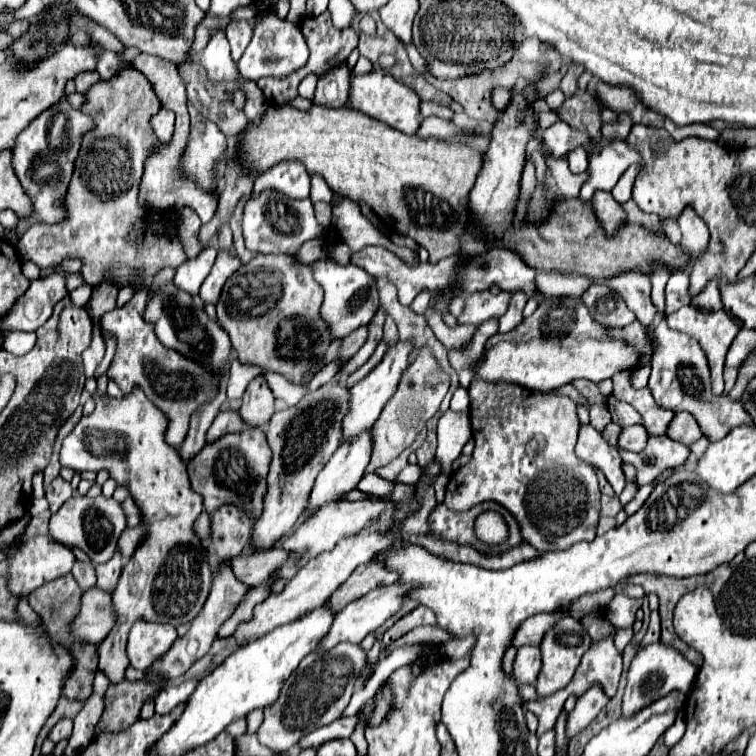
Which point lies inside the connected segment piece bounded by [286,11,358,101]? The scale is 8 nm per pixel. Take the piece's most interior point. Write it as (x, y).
(328, 45)

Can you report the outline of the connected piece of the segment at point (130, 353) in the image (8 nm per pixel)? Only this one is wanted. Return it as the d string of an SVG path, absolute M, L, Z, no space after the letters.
M136 293L122 309L108 311L102 317L104 335L112 335L116 339L116 355L110 363L108 379L112 379L124 393L130 393L130 389L140 387L168 419L168 429L164 435L168 445L180 449L188 433L188 421L192 411L216 395L218 377L212 375L206 367L182 357L178 351L168 349L158 341L154 329L142 319L146 299L146 293Z

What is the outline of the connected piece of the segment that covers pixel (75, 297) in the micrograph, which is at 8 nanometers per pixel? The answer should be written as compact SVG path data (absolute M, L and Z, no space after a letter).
M84 285L84 287L78 287L74 291L70 291L70 299L76 307L84 307L90 299L90 293L92 293L92 287L90 285Z

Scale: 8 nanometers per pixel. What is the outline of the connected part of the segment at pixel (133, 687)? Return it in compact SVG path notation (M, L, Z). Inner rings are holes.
M154 673L154 681L122 681L120 685L110 685L106 691L106 709L96 727L96 735L102 731L120 731L130 727L140 719L140 709L146 699L156 699L164 677Z

